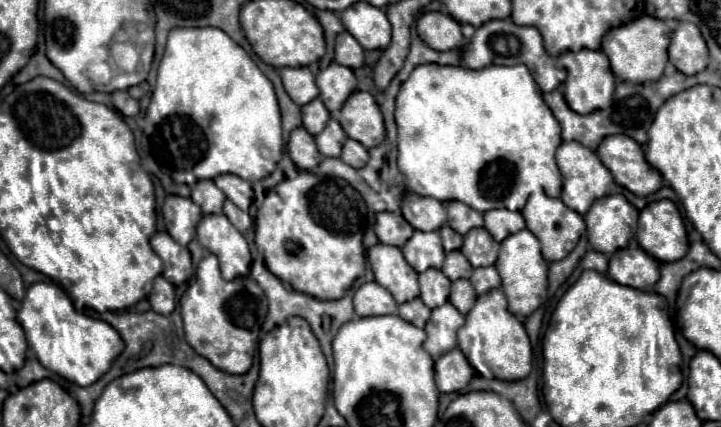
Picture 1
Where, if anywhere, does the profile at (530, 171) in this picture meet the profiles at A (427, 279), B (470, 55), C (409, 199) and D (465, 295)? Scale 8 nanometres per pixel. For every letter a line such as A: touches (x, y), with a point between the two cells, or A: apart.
A: apart
B: touches (508, 65)
C: touches (425, 196)
D: apart

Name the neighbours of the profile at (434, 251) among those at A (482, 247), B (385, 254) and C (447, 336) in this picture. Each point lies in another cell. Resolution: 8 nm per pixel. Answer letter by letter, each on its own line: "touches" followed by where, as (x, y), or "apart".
A: apart
B: touches (407, 261)
C: apart

